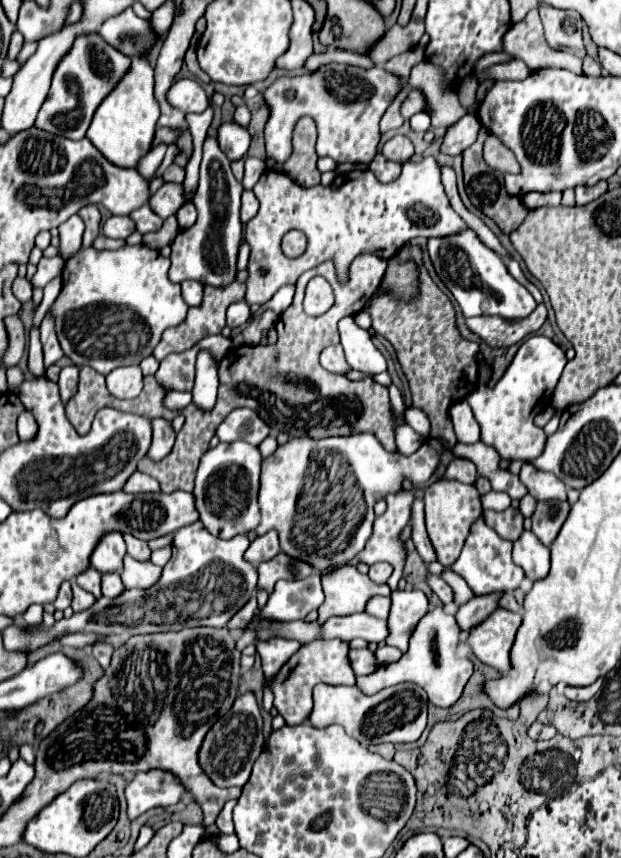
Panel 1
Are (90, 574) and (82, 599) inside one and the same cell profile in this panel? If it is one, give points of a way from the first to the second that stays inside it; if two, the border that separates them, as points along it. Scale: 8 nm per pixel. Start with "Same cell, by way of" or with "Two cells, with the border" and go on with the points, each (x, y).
Two cells, with the border (75, 579), (76, 584), (80, 586), (80, 588), (87, 590), (89, 593), (92, 593), (97, 599)

